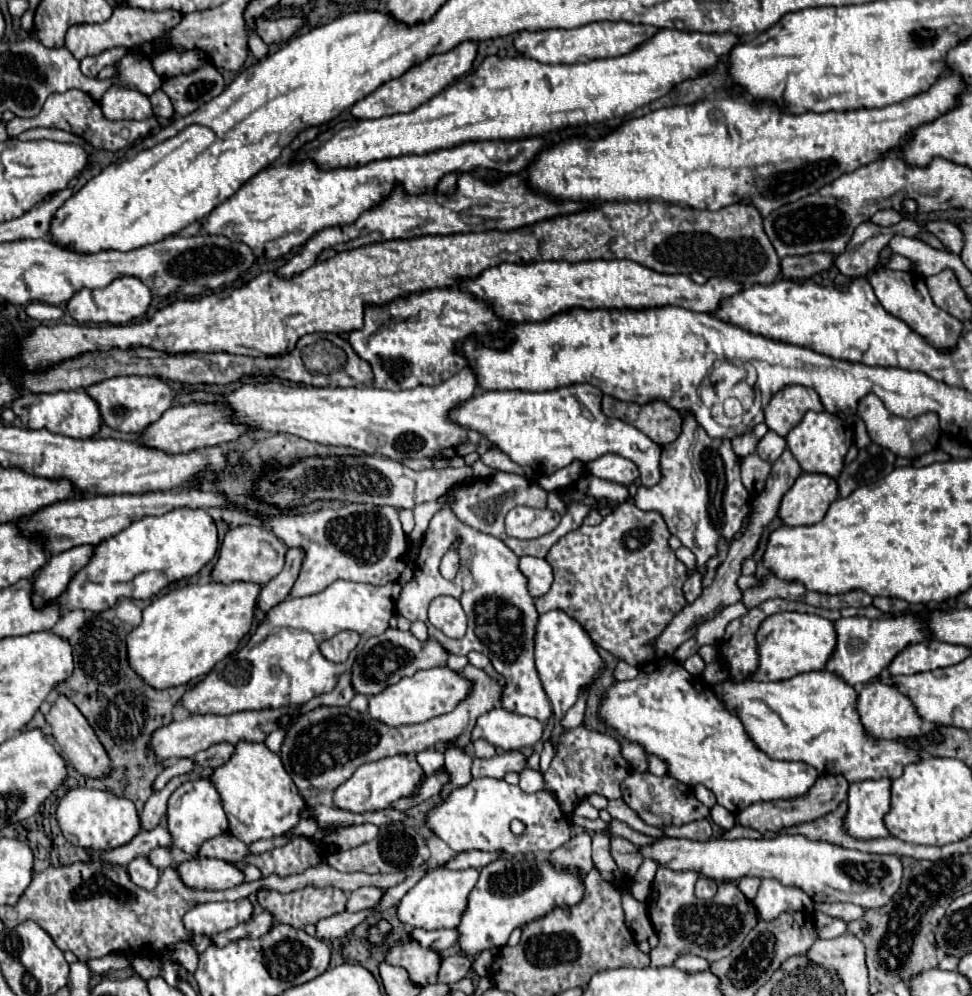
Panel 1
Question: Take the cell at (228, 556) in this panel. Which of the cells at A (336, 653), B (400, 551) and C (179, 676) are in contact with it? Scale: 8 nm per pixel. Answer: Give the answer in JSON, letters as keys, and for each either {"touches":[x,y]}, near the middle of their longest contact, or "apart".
{"A":"apart","B":{"touches":[277,536]},"C":{"touches":[236,581]}}

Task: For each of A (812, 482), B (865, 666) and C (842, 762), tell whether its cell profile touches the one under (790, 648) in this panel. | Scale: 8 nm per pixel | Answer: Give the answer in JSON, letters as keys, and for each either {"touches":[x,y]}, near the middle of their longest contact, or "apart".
{"A":"apart","B":{"touches":[834,644]},"C":{"touches":[786,679]}}

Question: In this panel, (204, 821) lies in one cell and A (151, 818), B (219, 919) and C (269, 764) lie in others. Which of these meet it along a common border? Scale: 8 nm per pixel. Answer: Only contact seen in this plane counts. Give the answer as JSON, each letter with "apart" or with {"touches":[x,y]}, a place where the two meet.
{"A":{"touches":[176,788]},"B":"apart","C":{"touches":[220,802]}}

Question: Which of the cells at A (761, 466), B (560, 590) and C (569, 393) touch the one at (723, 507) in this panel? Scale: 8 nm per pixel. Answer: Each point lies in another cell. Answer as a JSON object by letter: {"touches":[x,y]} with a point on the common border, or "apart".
{"A":{"touches":[742,482]},"B":{"touches":[656,511]},"C":{"touches":[660,472]}}

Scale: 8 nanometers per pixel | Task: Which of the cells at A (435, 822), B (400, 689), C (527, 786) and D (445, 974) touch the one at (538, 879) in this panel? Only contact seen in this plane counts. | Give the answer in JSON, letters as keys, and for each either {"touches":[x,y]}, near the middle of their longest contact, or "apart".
{"A":{"touches":[529,855]},"B":"apart","C":"apart","D":{"touches":[466,955]}}

